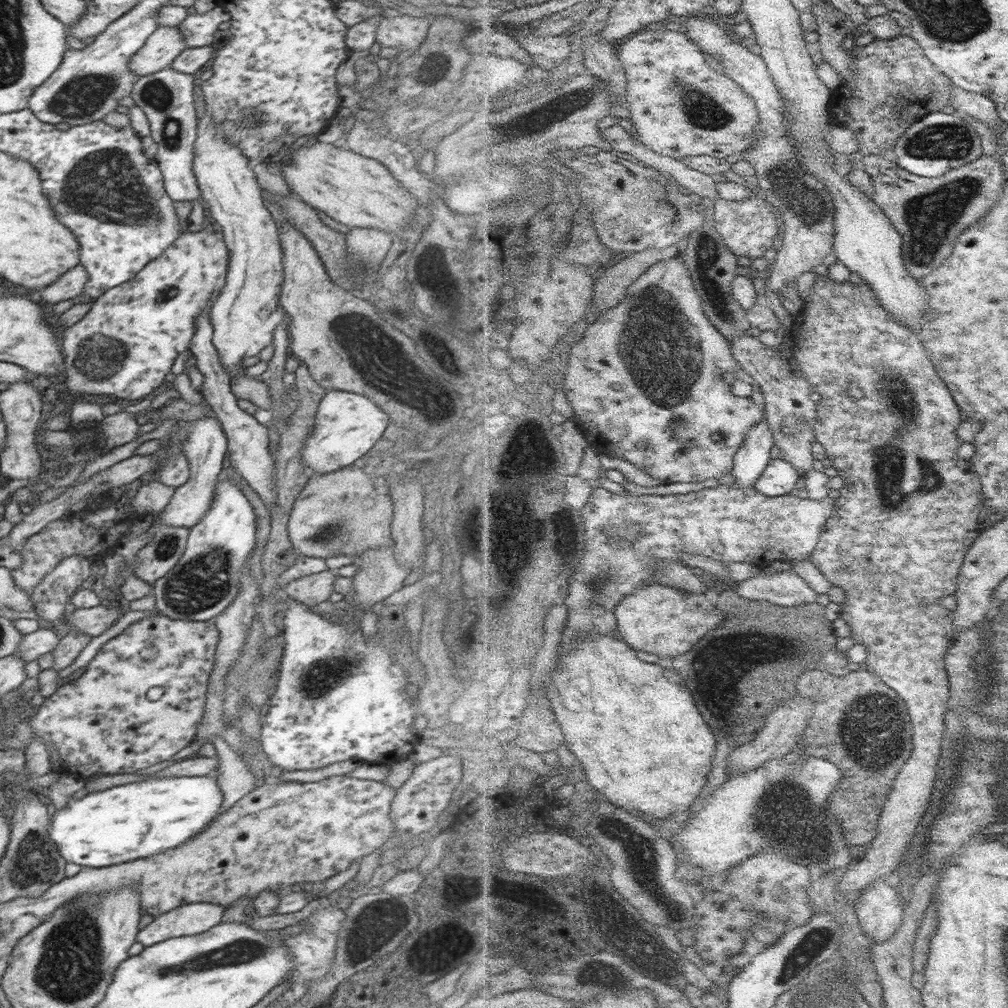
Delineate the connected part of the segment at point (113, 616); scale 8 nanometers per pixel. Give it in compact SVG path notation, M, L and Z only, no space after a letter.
M99 605L93 608L82 608L67 614L66 622L72 630L78 630L80 634L97 637L109 630L124 612L120 607L112 605Z

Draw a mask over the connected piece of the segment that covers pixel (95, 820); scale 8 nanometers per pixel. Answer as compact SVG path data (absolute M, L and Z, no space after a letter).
M215 775L146 779L84 796L78 802L76 800L68 802L66 808L54 814L49 835L58 844L61 857L66 858L68 863L79 864L82 868L121 865L124 862L148 858L148 856L172 850L188 842L217 818L222 801L223 792L217 784Z

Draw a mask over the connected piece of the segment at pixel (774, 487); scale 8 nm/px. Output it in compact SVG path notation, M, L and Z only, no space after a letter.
M779 456L770 461L756 487L768 496L784 496L796 488L801 477L802 472L799 468L796 468L788 459Z

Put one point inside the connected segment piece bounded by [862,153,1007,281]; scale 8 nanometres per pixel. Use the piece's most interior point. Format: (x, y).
(931, 213)

